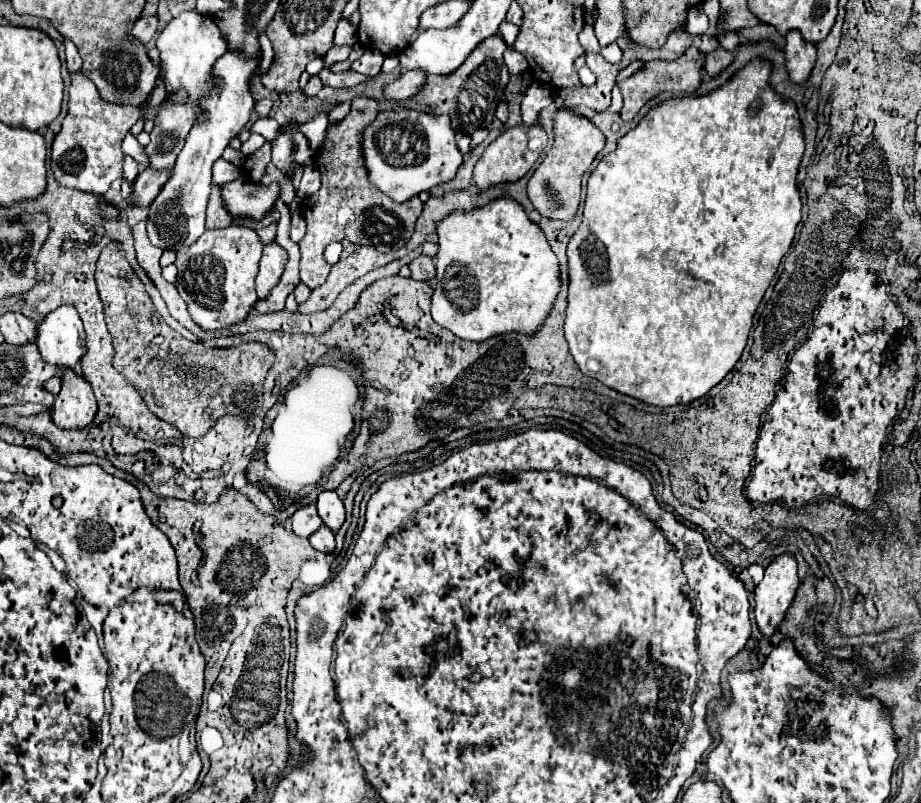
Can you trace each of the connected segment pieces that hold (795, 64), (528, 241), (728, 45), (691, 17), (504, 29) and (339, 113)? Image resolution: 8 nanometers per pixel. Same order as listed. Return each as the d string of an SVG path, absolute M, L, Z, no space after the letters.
M790 31L786 33L786 67L790 73L790 79L794 83L804 83L810 77L810 71L816 63L816 45L806 41L802 33Z
M500 197L484 207L462 211L456 209L436 225L438 255L436 261L436 289L432 295L432 319L452 331L458 339L484 341L498 333L522 331L534 333L544 323L558 295L558 259L552 253L542 229L526 217L522 205L512 197Z
M718 33L716 39L718 39L720 47L724 47L728 51L734 51L738 47L738 43L740 43L738 41L738 33Z
M700 7L690 9L688 13L688 23L686 23L686 31L692 35L704 35L708 31L708 17Z
M503 21L499 27L498 33L500 33L500 35L502 35L502 39L506 41L506 45L512 45L516 40L519 31L520 27L507 21Z
M344 101L344 103L338 103L332 111L330 111L330 123L336 123L336 121L342 121L350 111L350 101Z

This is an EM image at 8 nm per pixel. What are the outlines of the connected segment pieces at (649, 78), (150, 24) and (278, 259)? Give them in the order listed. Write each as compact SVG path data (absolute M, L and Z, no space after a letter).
M690 47L686 49L678 59L674 61L648 61L644 63L644 68L639 70L638 73L634 73L626 81L620 81L618 87L622 91L622 97L624 97L624 105L622 105L622 111L620 111L620 117L624 121L630 121L646 101L650 101L652 97L656 97L658 93L662 91L670 91L670 93L694 93L702 81L702 75L700 75L700 69L702 69L702 55L698 49Z
M148 15L148 17L140 17L140 19L134 23L132 35L134 35L140 43L148 45L148 41L154 37L156 29L158 29L158 17L156 17L156 15Z
M278 243L264 245L264 253L262 253L258 275L256 275L258 299L264 299L268 295L268 291L278 283L278 277L284 271L286 259L288 259L286 251Z

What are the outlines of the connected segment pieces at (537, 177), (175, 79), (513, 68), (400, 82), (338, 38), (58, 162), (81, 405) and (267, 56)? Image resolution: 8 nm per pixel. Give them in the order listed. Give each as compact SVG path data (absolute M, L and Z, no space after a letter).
M562 109L556 113L554 121L556 121L554 147L548 151L546 159L538 165L532 179L528 181L528 197L544 217L570 221L578 209L582 175L590 171L596 155L604 149L604 135L588 119L578 117L574 111Z
M186 11L174 17L160 33L156 47L160 49L160 67L164 67L162 75L164 75L168 93L174 93L180 87L184 87L188 95L194 99L208 89L210 69L214 61L226 53L226 41L222 39L214 19L200 15L196 11Z
M508 49L508 51L504 53L504 61L506 61L508 71L510 71L512 75L514 75L514 73L524 73L524 71L528 69L528 61L524 59L524 55L520 55L520 53L512 51L512 49Z
M416 69L414 71L406 71L404 75L400 75L394 83L390 83L386 87L386 97L394 99L394 101L408 99L414 93L418 93L418 89L422 89L422 85L426 83L426 77L428 77L426 73L418 73Z
M342 19L336 27L334 45L354 45L356 43L356 27L350 25L350 21Z
M82 73L72 75L68 115L64 117L60 133L52 143L52 171L60 185L86 193L104 195L112 181L122 179L124 153L120 143L130 127L138 121L140 109L134 105L110 105L102 101L96 85Z
M62 369L62 391L52 405L52 419L64 429L82 429L96 415L96 401L90 383L74 369Z
M264 35L262 39L262 49L264 49L264 57L262 57L262 65L260 65L260 73L264 73L268 67L270 67L270 61L272 61L272 45L270 45L270 41L268 41L268 37Z

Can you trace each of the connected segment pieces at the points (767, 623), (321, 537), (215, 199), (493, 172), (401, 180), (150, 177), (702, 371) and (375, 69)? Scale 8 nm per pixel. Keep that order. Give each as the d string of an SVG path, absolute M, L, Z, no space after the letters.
M790 553L774 557L766 567L762 583L758 583L754 589L754 615L762 635L770 637L778 623L784 619L784 613L790 607L798 585L800 579L796 557Z
M322 525L316 533L312 533L310 537L310 543L312 543L312 547L314 549L318 549L318 551L322 551L322 553L330 553L330 551L334 551L334 531L332 529L326 529L326 525Z
M214 185L208 201L208 215L206 215L206 229L218 229L228 227L232 223L232 215L228 213L224 201L222 201L222 187Z
M536 121L534 125L526 127L524 123L506 129L502 135L498 135L482 153L480 161L474 167L474 183L478 185L478 189L486 189L490 185L496 183L506 183L506 181L518 181L520 177L524 177L532 165L538 161L538 157L542 155L544 147L546 147L548 135L542 129L542 125Z
M396 105L378 113L362 131L362 157L368 181L398 203L450 181L462 163L450 117L418 113Z
M144 169L142 173L138 173L132 185L132 203L136 207L148 207L152 199L160 193L168 177L170 177L168 171L154 171L154 169Z
M754 57L724 85L706 95L666 99L664 103L652 107L646 117L618 141L618 149L608 153L592 171L588 179L582 223L566 249L570 285L564 331L570 353L584 375L650 405L668 407L676 403L690 403L706 395L734 369L742 357L760 301L770 287L780 261L792 247L796 227L802 221L802 199L796 181L798 165L806 149L802 121L798 117L798 107L770 87L770 73L772 61Z
M366 49L364 55L351 64L351 70L374 77L376 73L380 73L382 61L384 61L384 55L378 49Z

